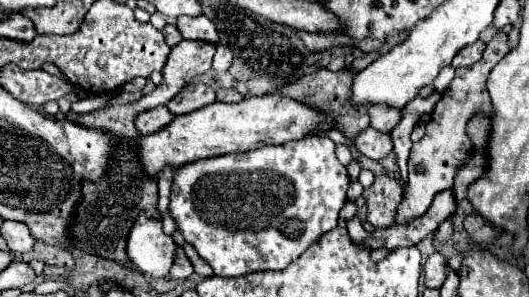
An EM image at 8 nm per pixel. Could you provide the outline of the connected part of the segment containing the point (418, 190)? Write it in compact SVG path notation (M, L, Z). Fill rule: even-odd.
M497 32L493 40L487 42L487 48L483 52L483 58L467 68L457 68L455 78L449 84L449 88L443 92L443 98L437 102L437 106L431 112L431 120L427 122L425 136L413 144L411 156L409 156L409 186L405 190L403 202L397 210L397 222L409 222L417 216L423 216L433 200L433 196L445 188L453 188L453 178L457 176L457 170L465 166L473 144L467 136L467 122L475 114L493 116L493 104L489 98L489 92L485 88L485 80L493 66L511 50L509 38L505 32Z

